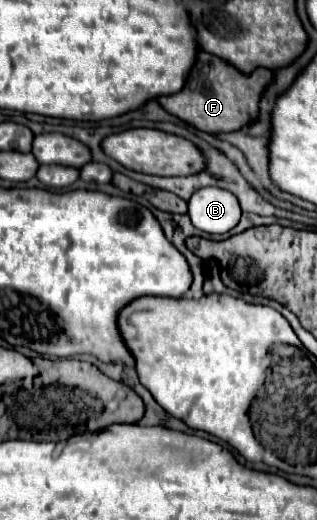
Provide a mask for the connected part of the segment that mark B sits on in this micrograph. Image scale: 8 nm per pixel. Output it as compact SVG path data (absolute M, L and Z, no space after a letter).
M201 188L189 200L189 216L195 228L207 234L225 234L239 224L239 200L221 188Z

